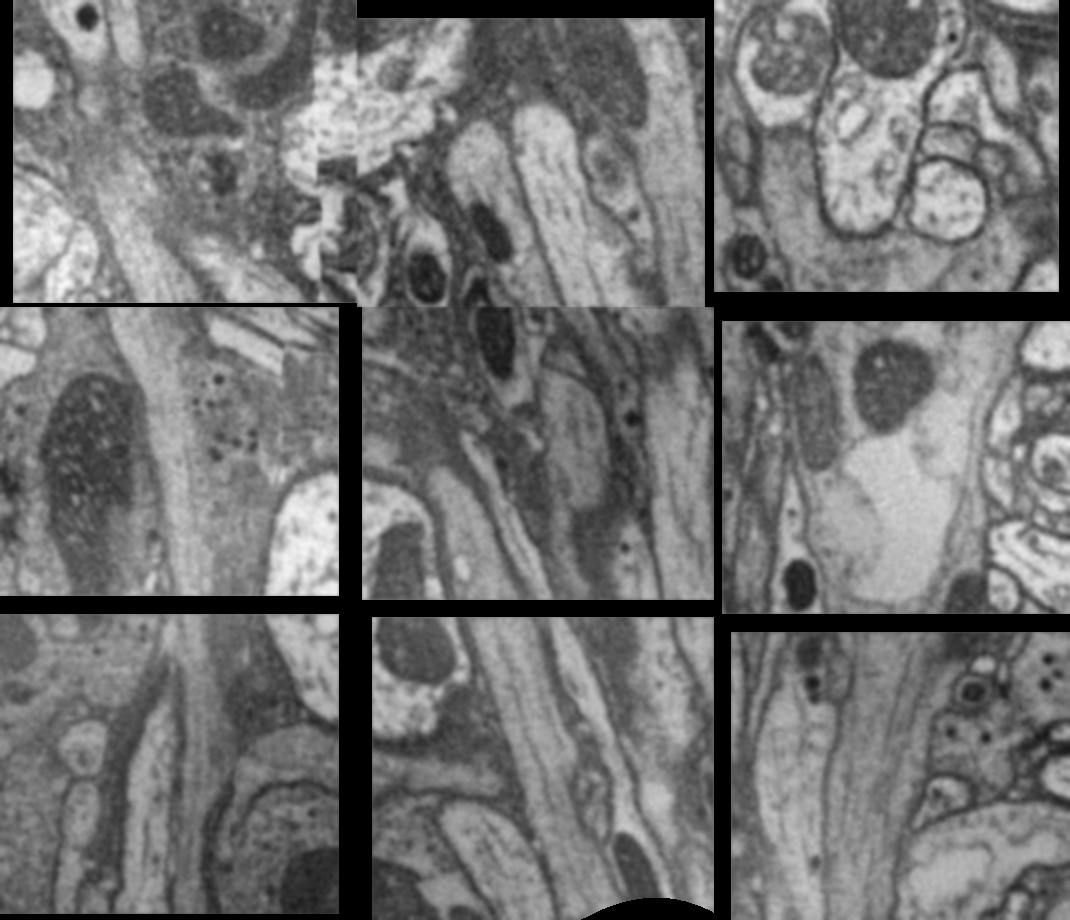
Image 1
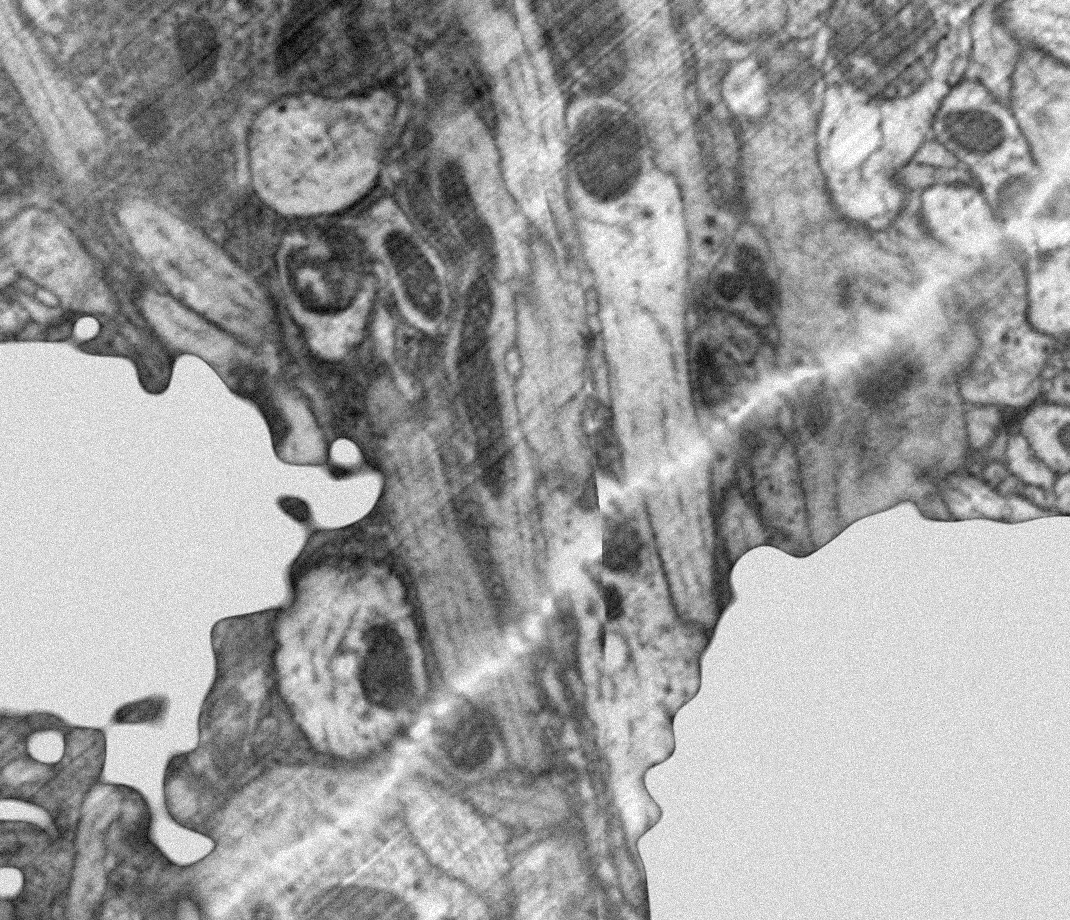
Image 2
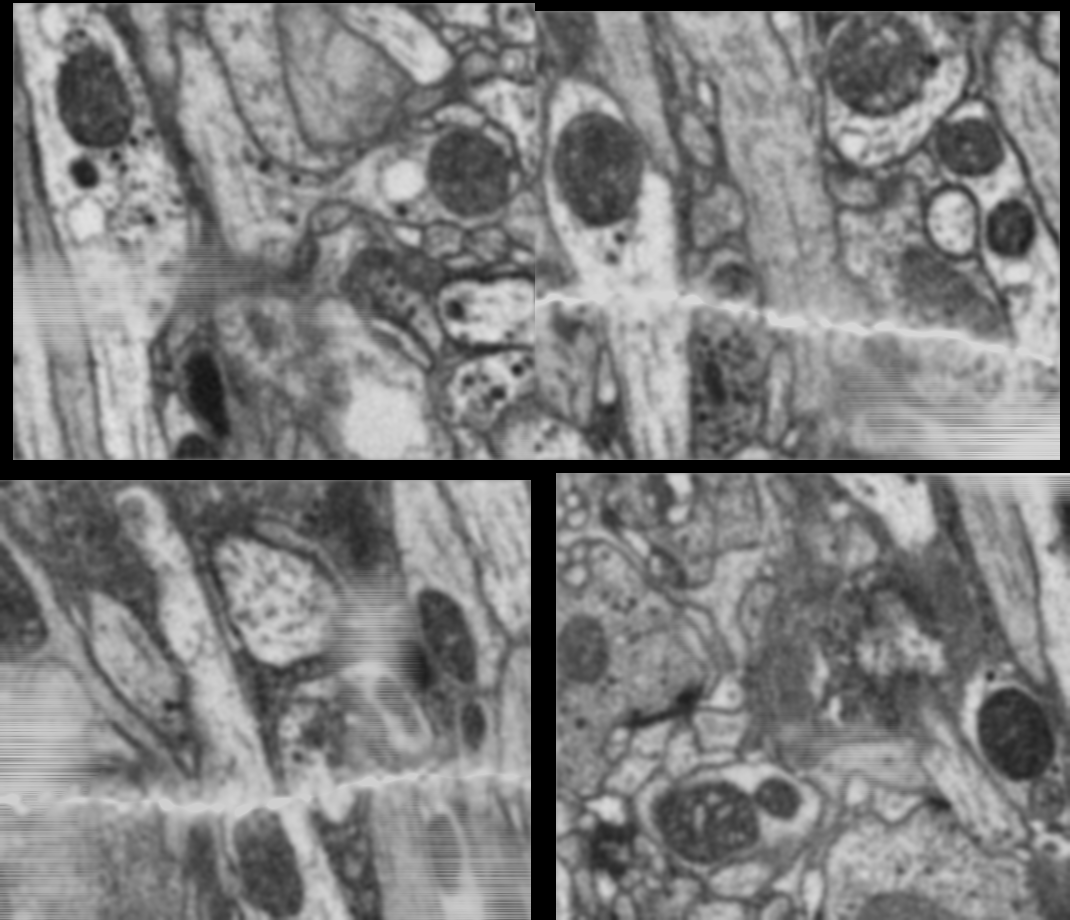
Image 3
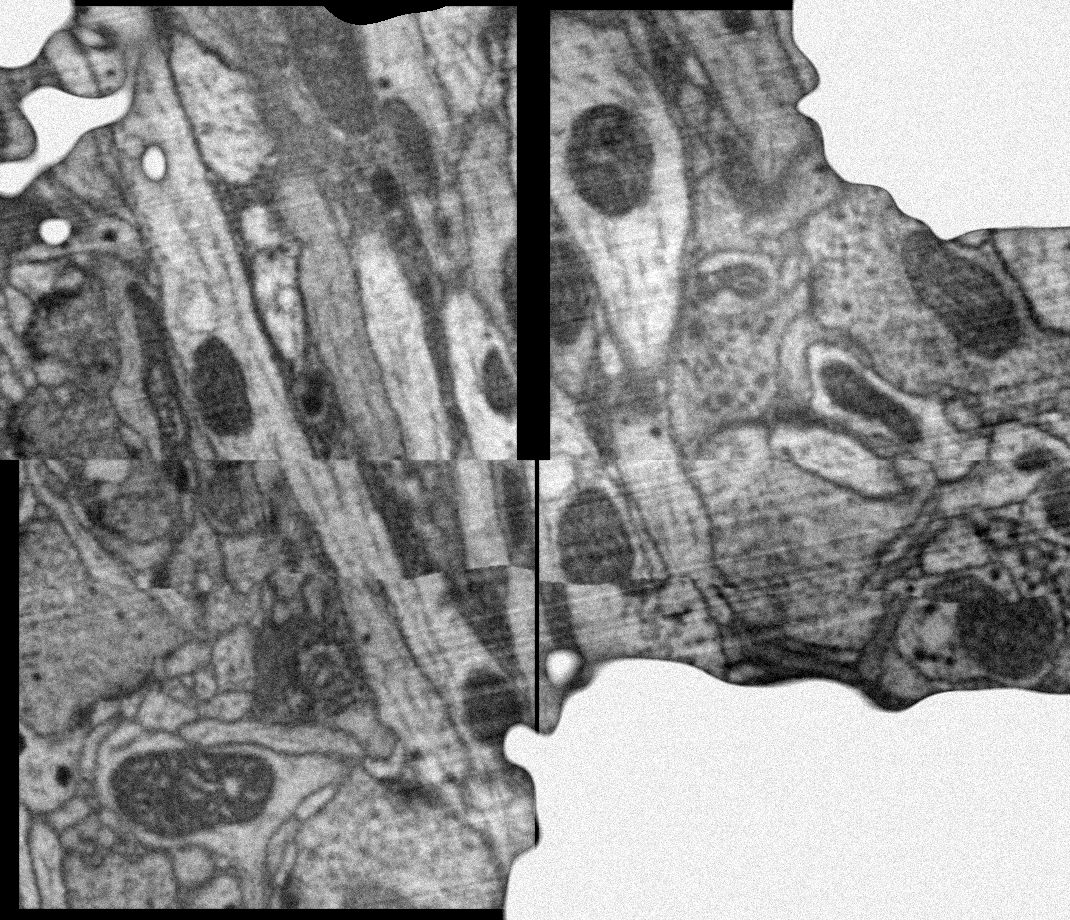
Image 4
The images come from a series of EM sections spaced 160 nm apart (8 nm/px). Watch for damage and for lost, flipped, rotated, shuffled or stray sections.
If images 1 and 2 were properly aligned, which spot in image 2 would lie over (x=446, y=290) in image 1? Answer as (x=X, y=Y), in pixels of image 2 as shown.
(x=446, y=316)

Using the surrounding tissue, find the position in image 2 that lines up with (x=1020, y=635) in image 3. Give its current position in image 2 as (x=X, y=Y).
(x=450, y=651)

